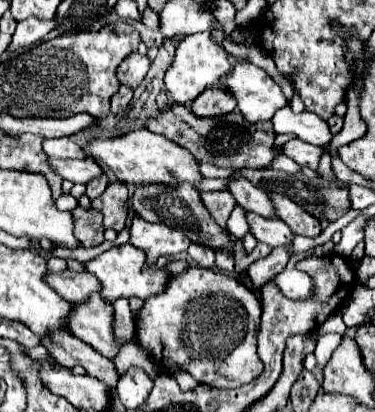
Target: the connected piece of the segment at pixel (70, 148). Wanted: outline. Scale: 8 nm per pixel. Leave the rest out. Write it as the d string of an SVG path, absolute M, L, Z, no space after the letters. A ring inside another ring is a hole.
M54 138L54 140L44 140L44 152L52 158L86 158L84 150L74 144L70 138Z

